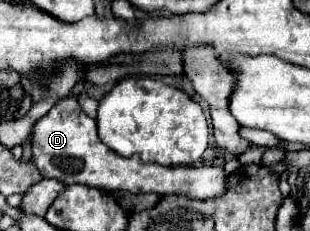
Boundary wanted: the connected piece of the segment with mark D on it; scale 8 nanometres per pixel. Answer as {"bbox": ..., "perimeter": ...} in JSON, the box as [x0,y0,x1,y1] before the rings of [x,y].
{"bbox":[32,98,230,200],"perimeter":[[[64,98],[46,116],[34,124],[32,162],[44,178],[56,178],[64,184],[86,184],[92,188],[124,190],[130,194],[156,192],[160,196],[176,194],[192,200],[222,198],[230,188],[230,174],[222,166],[178,166],[166,168],[158,164],[144,164],[138,156],[122,158],[114,154],[96,134],[96,122],[82,112],[76,98]]]}

